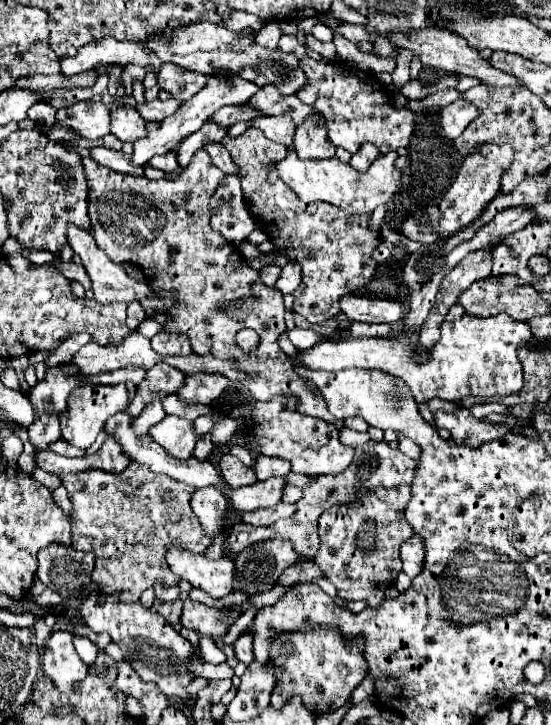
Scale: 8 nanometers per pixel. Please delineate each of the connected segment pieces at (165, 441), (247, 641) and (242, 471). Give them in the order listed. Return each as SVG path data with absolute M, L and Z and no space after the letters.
M166 415L162 423L150 429L150 437L166 449L166 453L174 459L186 459L192 455L196 441L200 439L194 435L192 421L180 419L178 415Z
M240 633L240 637L234 641L234 653L238 661L250 663L252 661L252 633Z
M230 453L222 455L222 459L220 459L218 465L220 465L220 473L222 473L222 477L226 479L228 485L242 487L242 485L252 485L252 483L256 483L256 477L254 477L252 467L244 465L240 459L236 459L236 457L230 455Z

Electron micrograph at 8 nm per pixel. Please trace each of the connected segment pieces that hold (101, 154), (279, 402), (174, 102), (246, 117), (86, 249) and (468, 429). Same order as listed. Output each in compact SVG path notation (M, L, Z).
M94 147L90 153L92 153L92 159L96 159L100 165L110 167L124 175L132 175L132 177L144 177L144 171L148 167L148 165L134 165L130 161L132 155L126 155L122 151L112 151L106 147Z
M276 395L274 399L262 403L256 403L256 413L252 417L252 431L256 437L256 443L264 455L288 459L292 463L294 473L302 475L336 475L350 465L354 457L354 449L340 443L340 431L336 425L310 417L300 413L298 409L298 397L296 395Z
M168 99L168 101L152 101L152 103L144 103L138 105L138 111L142 113L142 117L146 117L146 121L162 121L164 117L170 117L176 113L176 109L180 109L180 101L178 99Z
M222 107L210 117L210 121L224 125L224 127L230 127L238 121L250 121L258 115L262 115L262 113L254 113L254 109L246 109L246 107Z
M70 225L70 229L68 229L68 243L70 243L70 247L74 249L74 253L80 255L82 265L86 267L86 271L88 271L88 275L90 275L90 281L92 281L94 299L96 299L98 303L102 303L102 305L108 305L108 303L112 303L112 301L130 303L130 301L138 299L138 301L142 303L142 307L144 307L144 311L146 311L148 317L152 317L154 313L166 313L166 309L170 309L170 305L176 303L174 293L156 295L144 281L142 281L142 283L132 281L132 279L126 275L124 267L110 263L110 259L106 257L106 253L102 253L102 249L98 249L98 245L96 245L96 241L94 241L94 237L92 237L90 233L82 233L80 229L74 229L74 227Z
M459 407L453 412L438 410L433 416L437 429L447 429L454 441L468 447L478 447L490 439L504 437L510 431L508 425L494 425L476 419L469 409L464 407Z

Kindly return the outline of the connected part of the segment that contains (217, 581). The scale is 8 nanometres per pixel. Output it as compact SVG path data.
M170 549L170 553L166 553L166 561L176 575L186 579L192 587L206 591L212 599L226 597L234 589L234 561L228 555L218 561L210 561L202 555Z

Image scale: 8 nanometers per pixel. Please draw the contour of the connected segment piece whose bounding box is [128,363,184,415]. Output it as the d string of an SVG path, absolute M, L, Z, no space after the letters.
M168 363L154 365L152 369L146 371L144 381L136 387L136 395L128 407L128 413L138 415L154 397L166 397L170 393L178 393L182 381L184 381L184 373L180 369L174 369Z

